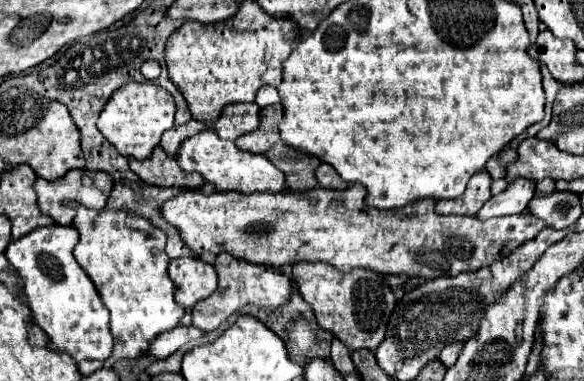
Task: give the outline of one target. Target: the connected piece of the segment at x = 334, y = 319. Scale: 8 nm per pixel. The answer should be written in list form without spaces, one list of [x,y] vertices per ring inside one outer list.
[[[300,262],[292,266],[292,278],[298,284],[302,298],[314,310],[314,316],[320,328],[334,334],[350,350],[360,350],[360,348],[374,350],[376,346],[380,346],[380,342],[386,336],[388,318],[396,306],[394,292],[388,286],[384,274],[378,274],[366,268],[340,272],[336,268],[332,270],[332,266],[324,262],[318,262],[318,264]]]

